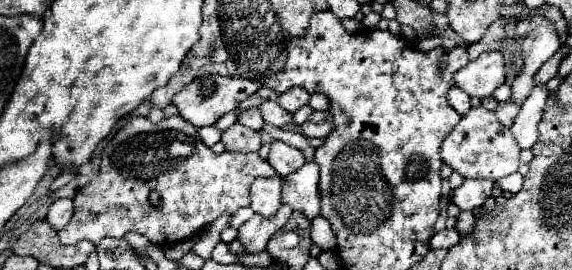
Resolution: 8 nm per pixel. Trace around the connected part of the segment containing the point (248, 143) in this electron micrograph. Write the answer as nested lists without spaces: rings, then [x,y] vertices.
[[[235,123],[227,131],[223,131],[221,141],[225,143],[225,149],[231,153],[233,151],[235,153],[253,153],[253,151],[259,151],[259,147],[261,147],[261,131]]]

